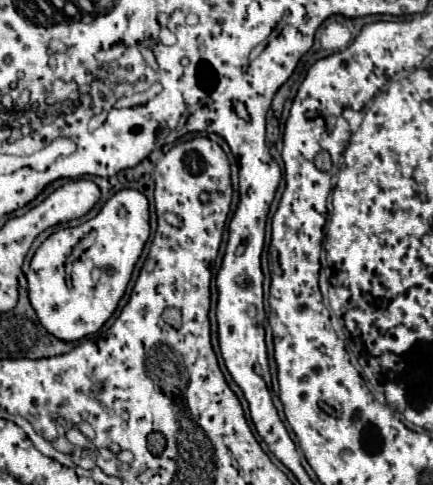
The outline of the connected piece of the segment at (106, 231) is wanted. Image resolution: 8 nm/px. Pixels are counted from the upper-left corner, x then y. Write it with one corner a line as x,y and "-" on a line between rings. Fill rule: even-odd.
122,189
116,195
113,195
102,207
100,213
90,219
90,223
82,223
74,229
60,229
52,233
34,253
32,263
30,263
30,277
28,282
28,297
42,327
54,335
60,341
78,341
84,339
92,333
96,333
116,311
118,301
122,299
126,285
132,277
134,265
141,256
144,243
150,236
150,213
149,202
140,191
136,189
-
72,251
78,251
78,259
72,263
72,269
68,269
68,257
-
92,271
100,271
100,279
94,283
92,281

